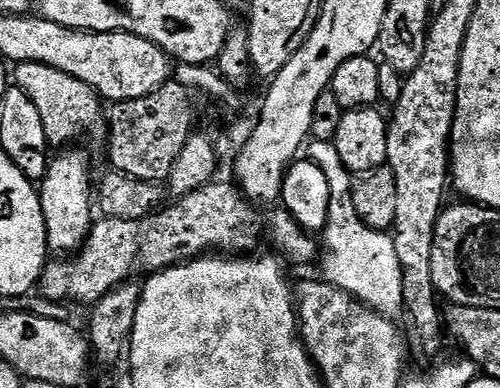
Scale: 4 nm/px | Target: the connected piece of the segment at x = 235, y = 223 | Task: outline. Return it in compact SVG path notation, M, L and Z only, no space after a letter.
M211 182L192 190L186 196L179 196L174 205L146 216L143 220L125 220L102 216L95 219L90 226L81 247L76 254L68 258L54 258L42 271L40 292L50 300L75 300L78 304L93 306L104 294L112 291L117 284L125 284L131 279L133 272L153 274L164 268L172 268L175 264L185 264L187 260L196 260L207 254L250 254L255 251L258 239L262 236L262 216L259 209L244 195L241 187L230 184Z

